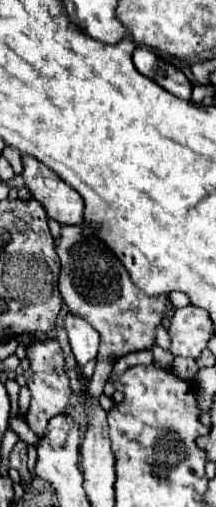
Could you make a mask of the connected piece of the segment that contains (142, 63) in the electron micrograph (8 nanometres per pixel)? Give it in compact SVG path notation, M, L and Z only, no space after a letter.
M137 48L133 53L133 63L143 76L157 82L161 88L169 90L171 94L185 100L191 96L191 84L185 78L185 74L177 70L173 64L159 58L155 52L147 48Z

